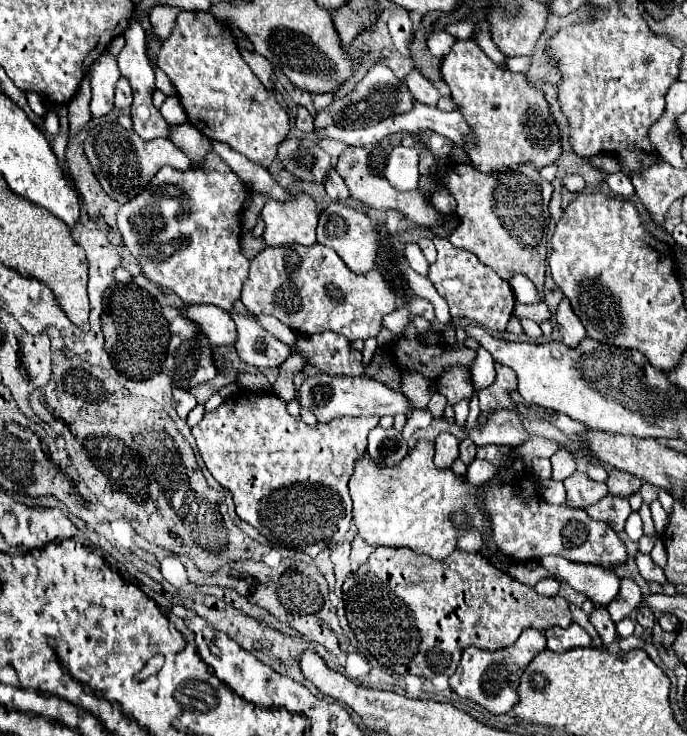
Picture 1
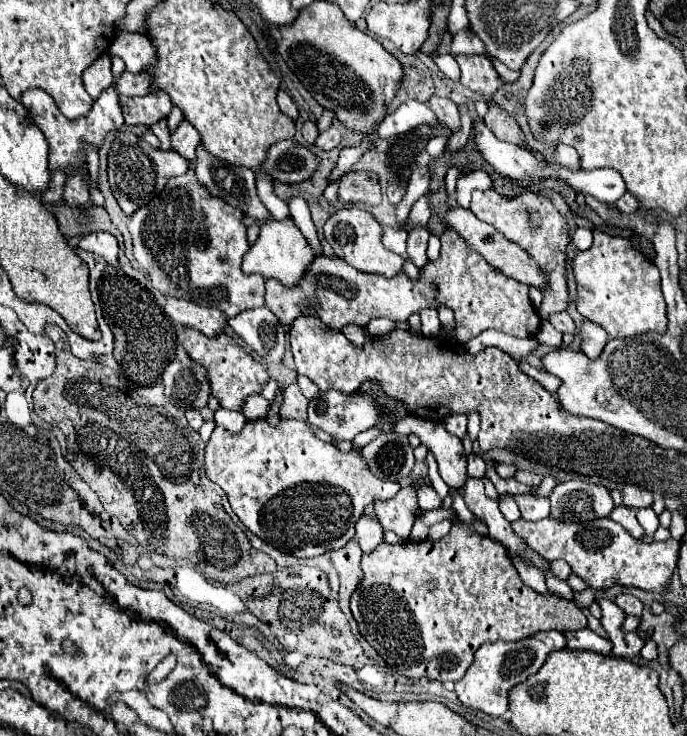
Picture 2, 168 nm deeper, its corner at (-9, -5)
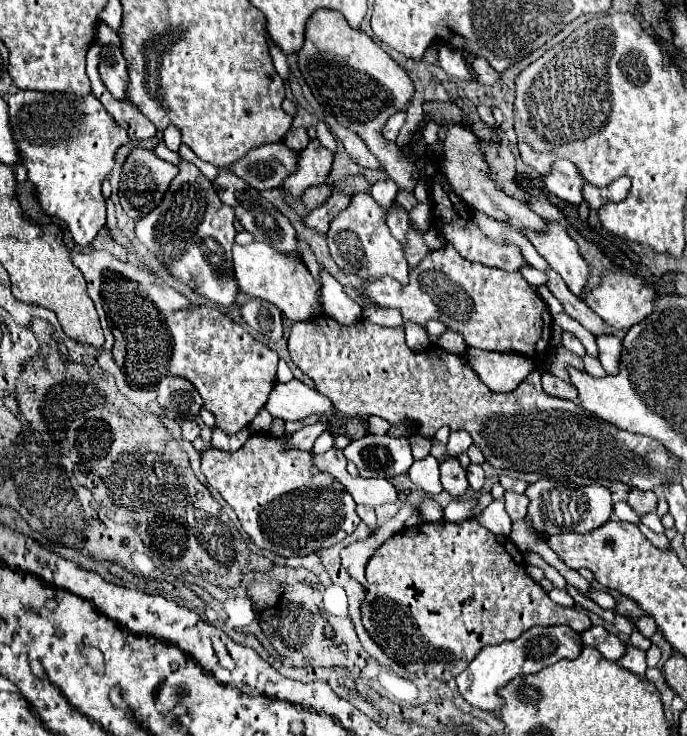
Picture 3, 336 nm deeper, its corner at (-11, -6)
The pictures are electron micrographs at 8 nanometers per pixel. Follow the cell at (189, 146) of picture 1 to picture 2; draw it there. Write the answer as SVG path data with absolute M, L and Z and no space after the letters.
M199 144L199 148L197 148L197 162L195 162L195 174L197 174L197 180L201 184L205 184L205 188L209 188L209 192L213 192L213 196L221 196L227 204L233 204L235 208L241 208L241 212L245 216L255 218L257 222L273 222L273 216L267 212L267 208L261 204L261 200L257 196L253 170L241 168L241 166L229 166L223 160L217 160L217 156L209 154Z

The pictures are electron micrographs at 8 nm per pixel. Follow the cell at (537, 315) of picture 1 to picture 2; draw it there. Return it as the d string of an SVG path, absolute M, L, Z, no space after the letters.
M557 312L553 316L549 316L549 322L553 324L553 328L557 328L561 334L575 334L575 324L571 320L571 316L567 312Z

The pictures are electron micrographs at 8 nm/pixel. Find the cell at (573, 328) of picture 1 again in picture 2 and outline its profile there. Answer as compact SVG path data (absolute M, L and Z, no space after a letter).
M589 320L581 326L579 336L581 336L581 350L589 360L597 360L597 356L601 356L605 344L609 340L607 332L599 324L593 324Z

